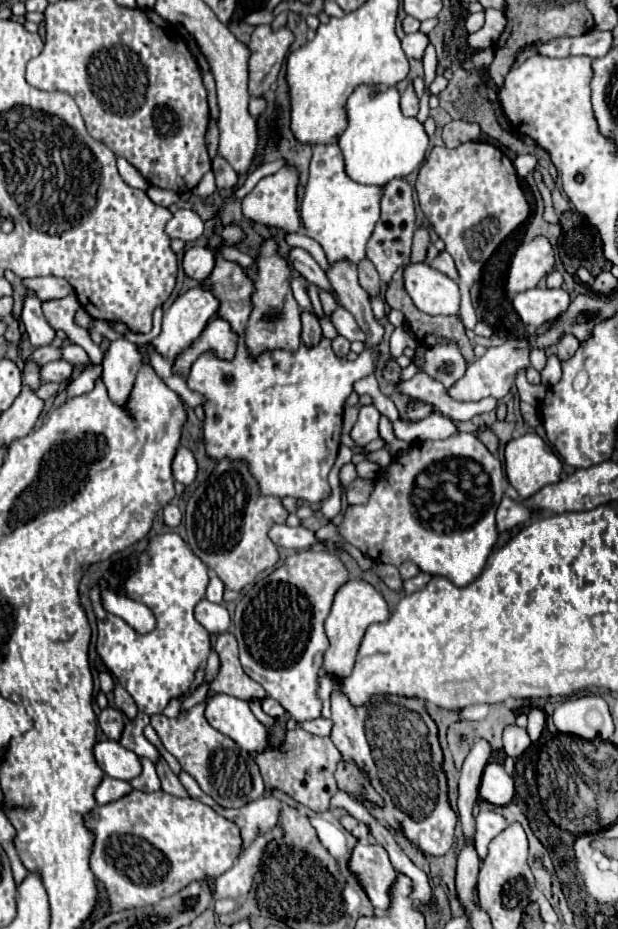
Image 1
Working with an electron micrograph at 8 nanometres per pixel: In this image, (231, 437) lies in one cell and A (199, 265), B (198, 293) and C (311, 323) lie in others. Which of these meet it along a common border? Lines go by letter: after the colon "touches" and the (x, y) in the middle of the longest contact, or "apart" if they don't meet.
A: touches (211, 269)
B: touches (212, 295)
C: touches (312, 344)

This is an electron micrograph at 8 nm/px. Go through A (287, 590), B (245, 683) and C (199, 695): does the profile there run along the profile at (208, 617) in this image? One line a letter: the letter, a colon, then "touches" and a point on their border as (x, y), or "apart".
A: touches (231, 620)
B: touches (222, 632)
C: apart

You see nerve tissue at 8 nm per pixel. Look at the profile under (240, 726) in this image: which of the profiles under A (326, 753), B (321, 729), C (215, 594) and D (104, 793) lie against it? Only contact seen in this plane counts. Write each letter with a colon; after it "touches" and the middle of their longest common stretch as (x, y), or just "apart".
A: touches (260, 750)
B: apart
C: apart
D: apart

